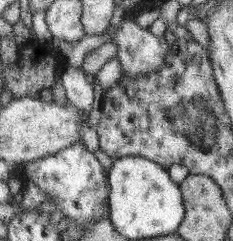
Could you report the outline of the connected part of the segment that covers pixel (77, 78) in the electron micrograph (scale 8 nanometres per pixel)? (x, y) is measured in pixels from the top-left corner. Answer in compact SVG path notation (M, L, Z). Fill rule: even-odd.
M68 65L62 76L62 84L67 98L72 101L85 115L92 110L94 104L94 88L91 77L80 68Z

